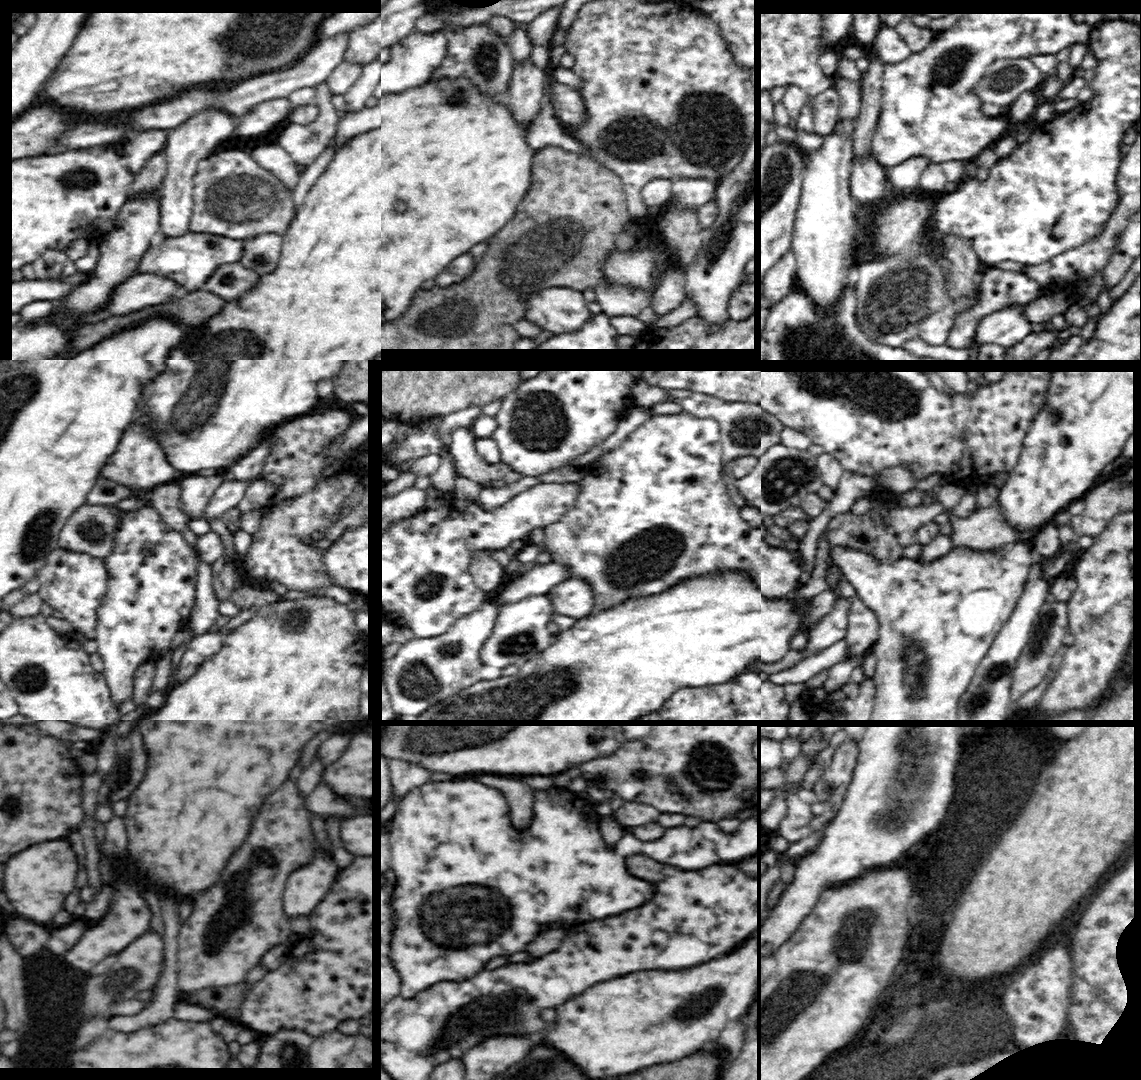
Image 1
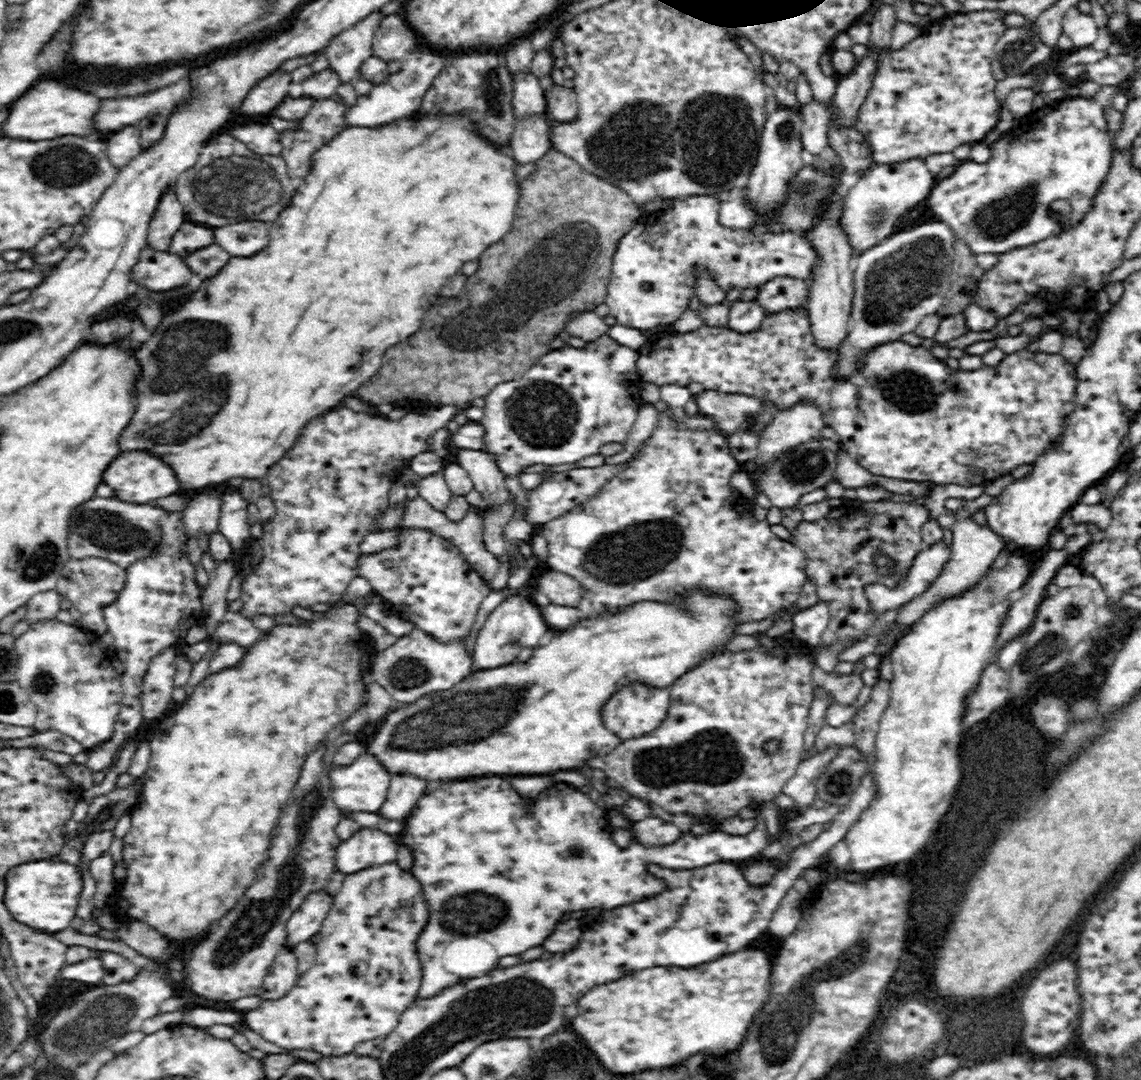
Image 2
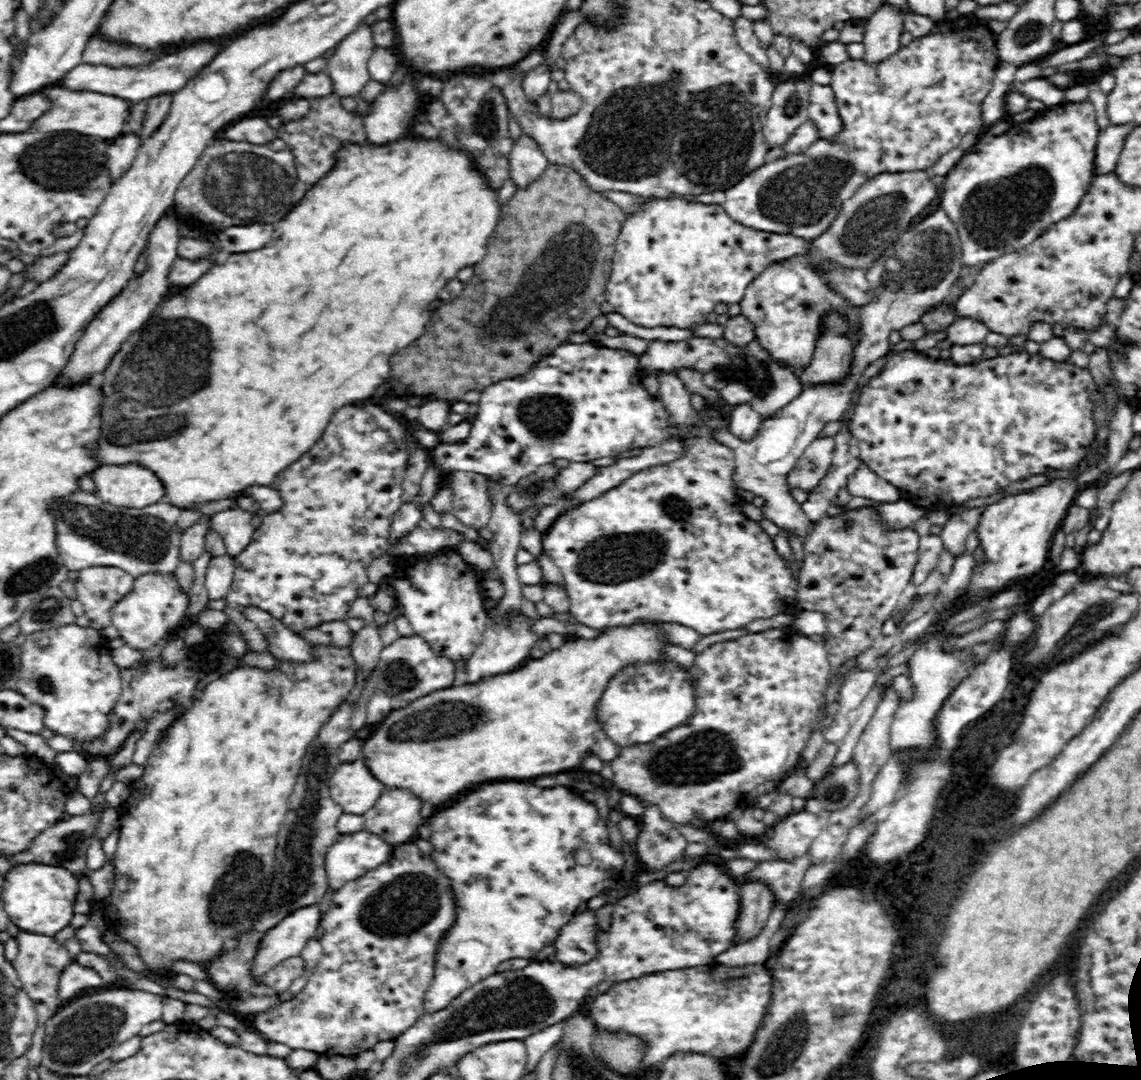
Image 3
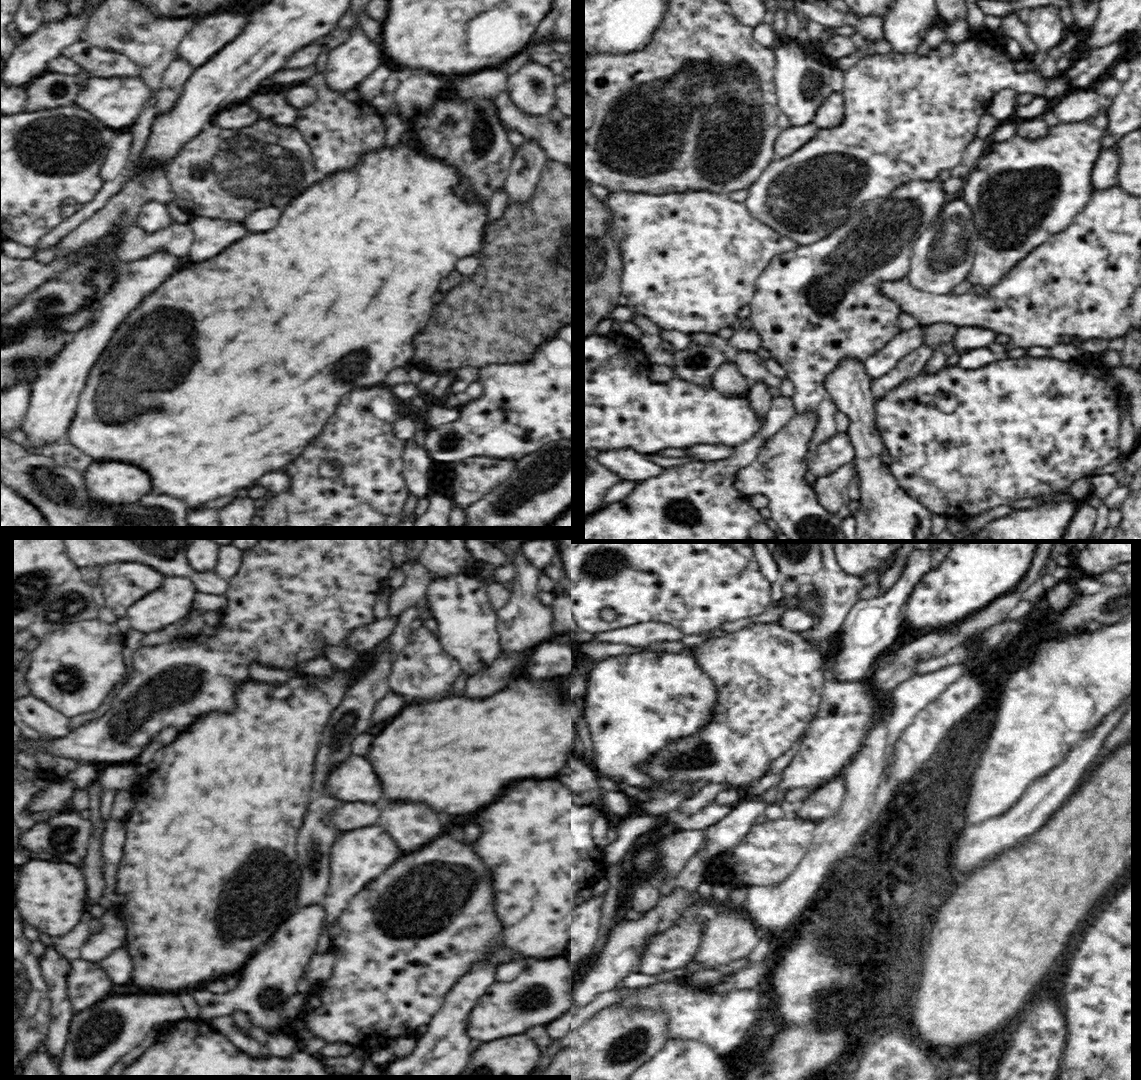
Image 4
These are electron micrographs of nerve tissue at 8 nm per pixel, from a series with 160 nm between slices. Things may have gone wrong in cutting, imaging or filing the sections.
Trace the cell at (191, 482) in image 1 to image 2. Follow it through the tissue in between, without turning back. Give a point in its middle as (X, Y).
(202, 518)

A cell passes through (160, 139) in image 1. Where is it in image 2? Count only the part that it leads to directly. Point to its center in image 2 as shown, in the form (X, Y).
(122, 148)

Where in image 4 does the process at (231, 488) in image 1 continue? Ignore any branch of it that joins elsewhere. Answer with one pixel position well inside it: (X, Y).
(236, 520)

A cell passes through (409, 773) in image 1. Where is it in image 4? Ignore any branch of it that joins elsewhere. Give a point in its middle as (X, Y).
(410, 826)

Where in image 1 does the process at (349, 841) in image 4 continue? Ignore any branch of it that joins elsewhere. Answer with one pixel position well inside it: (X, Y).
(365, 835)

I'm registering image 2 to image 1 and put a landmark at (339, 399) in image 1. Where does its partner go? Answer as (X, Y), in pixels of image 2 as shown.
(352, 400)

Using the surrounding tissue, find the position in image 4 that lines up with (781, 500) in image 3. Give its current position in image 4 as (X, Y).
(795, 499)

